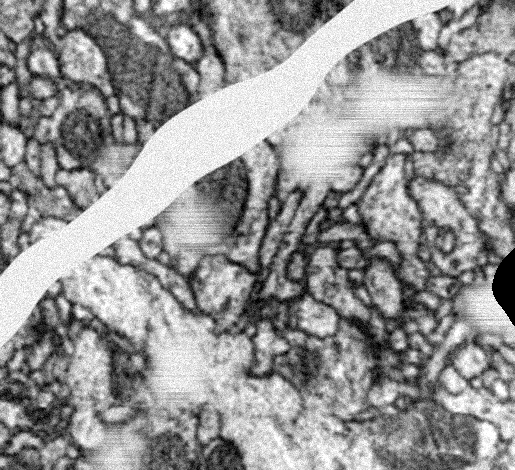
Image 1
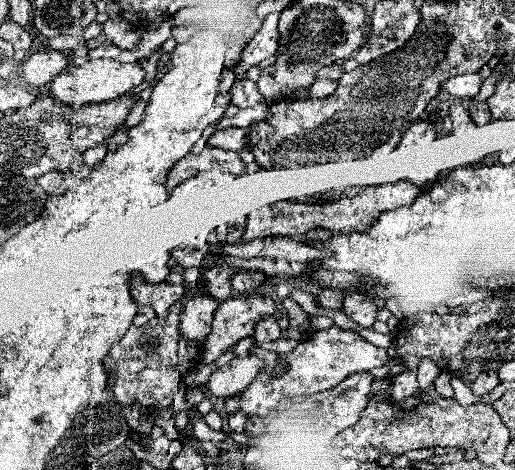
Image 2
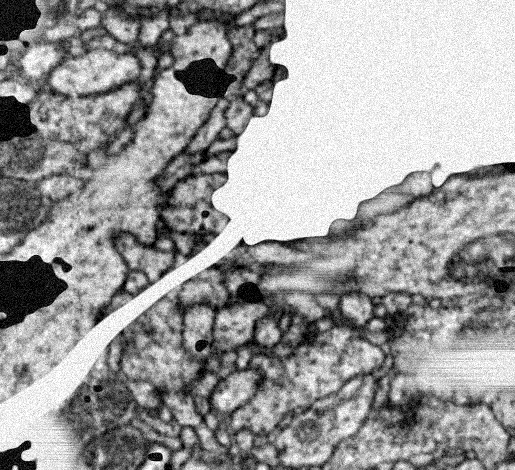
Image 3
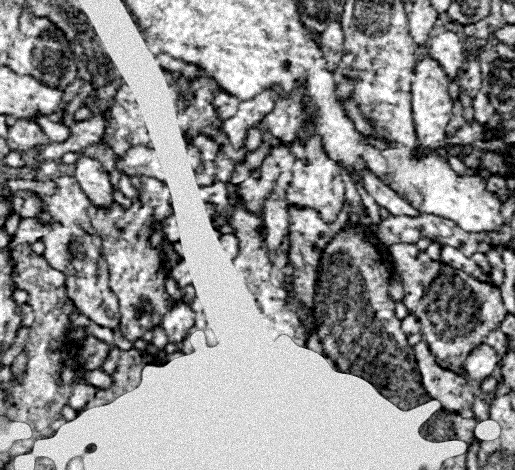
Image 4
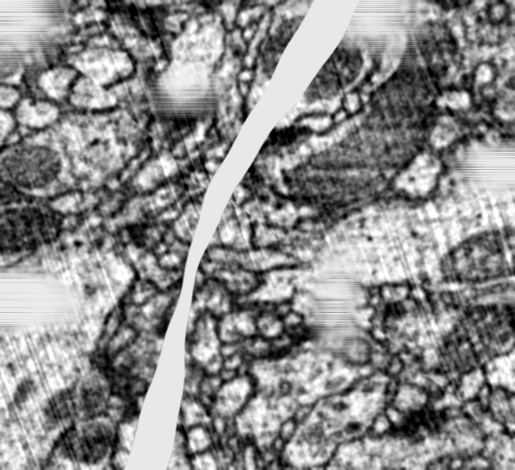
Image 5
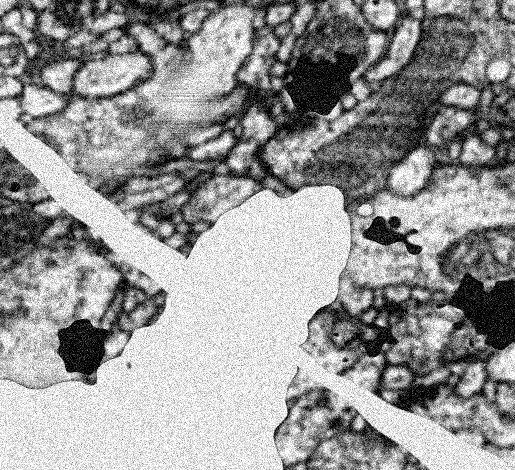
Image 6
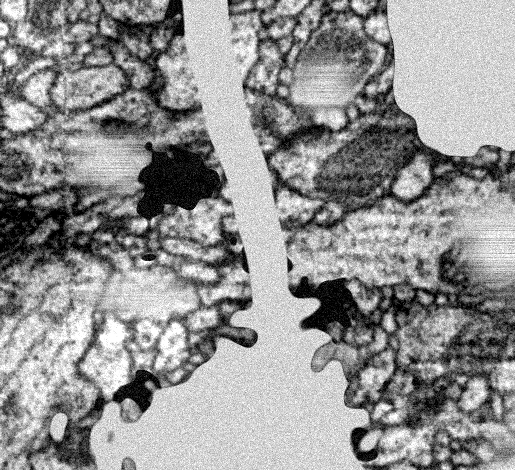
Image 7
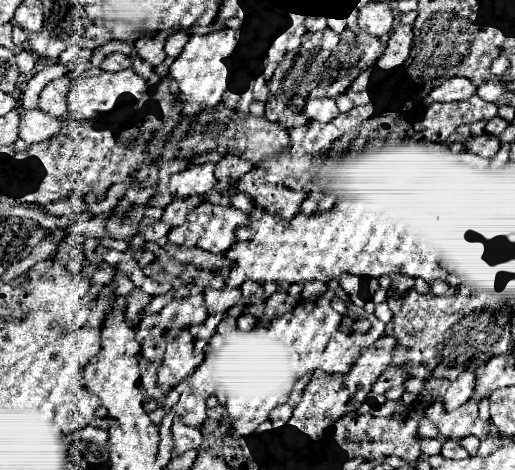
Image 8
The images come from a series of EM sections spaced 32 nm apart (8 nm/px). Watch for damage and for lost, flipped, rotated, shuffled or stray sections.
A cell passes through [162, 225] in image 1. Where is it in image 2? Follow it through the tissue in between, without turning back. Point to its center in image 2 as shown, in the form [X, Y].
[245, 118]

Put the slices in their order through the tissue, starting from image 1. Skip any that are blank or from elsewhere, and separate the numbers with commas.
1, 2, 3, 4, 5, 6, 7, 8

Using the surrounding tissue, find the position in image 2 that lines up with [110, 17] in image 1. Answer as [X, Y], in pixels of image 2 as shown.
[439, 54]

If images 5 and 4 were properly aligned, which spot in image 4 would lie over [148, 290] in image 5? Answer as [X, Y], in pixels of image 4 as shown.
[225, 112]

